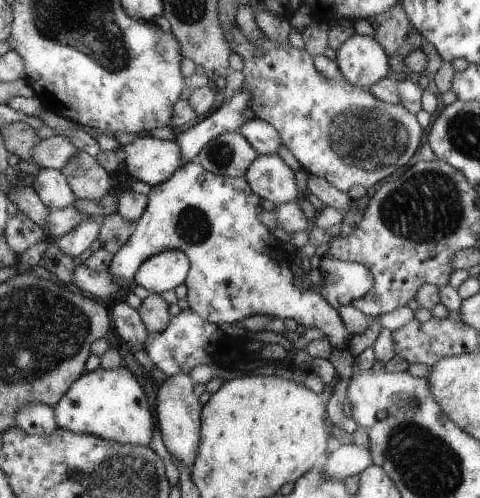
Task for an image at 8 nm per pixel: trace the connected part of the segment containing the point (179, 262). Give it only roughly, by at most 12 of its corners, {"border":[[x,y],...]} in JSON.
{"border":[[164,250],[140,264],[134,282],[152,293],[184,284],[189,257]]}

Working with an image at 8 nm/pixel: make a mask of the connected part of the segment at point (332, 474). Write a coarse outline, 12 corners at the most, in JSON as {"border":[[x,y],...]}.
{"border":[[344,442],[323,461],[328,480],[344,482],[372,464],[370,448]]}

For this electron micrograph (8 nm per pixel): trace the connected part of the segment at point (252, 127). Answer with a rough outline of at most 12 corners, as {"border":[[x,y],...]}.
{"border":[[254,117],[238,131],[258,155],[280,156],[274,126]]}

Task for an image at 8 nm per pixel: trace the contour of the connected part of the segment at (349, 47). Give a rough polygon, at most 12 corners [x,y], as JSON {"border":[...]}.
{"border":[[354,33],[336,51],[346,82],[370,93],[394,76],[376,39]]}

